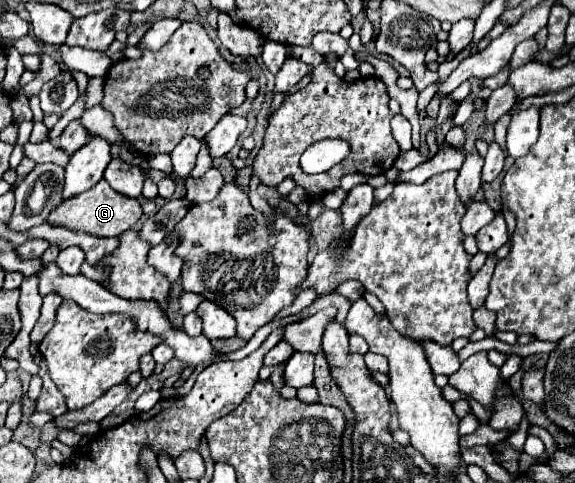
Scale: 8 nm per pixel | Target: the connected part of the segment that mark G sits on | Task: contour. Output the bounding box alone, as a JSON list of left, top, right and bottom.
[47,179,143,237]

